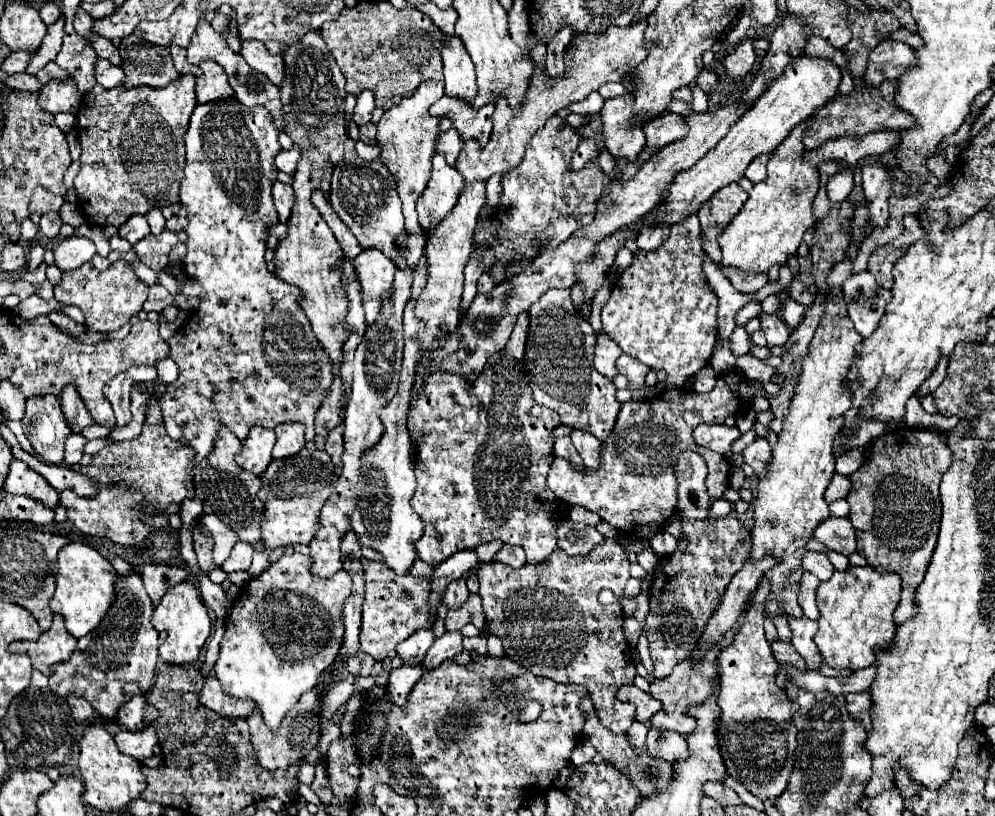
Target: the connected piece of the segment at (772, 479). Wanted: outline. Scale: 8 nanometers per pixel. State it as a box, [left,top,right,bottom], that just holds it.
[748,259,862,619]

